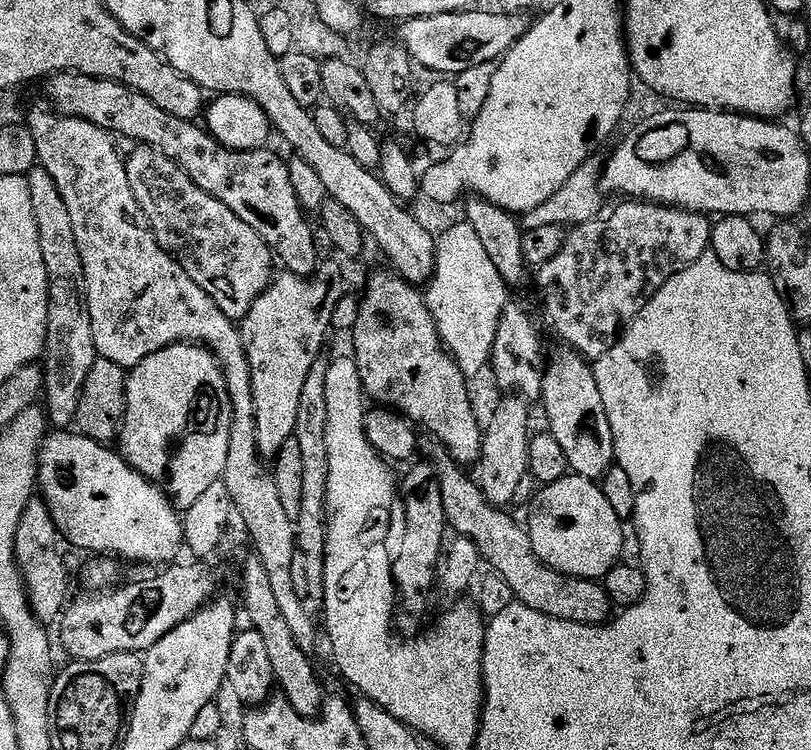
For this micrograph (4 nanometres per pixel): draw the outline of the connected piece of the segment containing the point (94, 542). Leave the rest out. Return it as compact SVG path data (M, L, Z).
M56 430L44 439L44 449L40 451L38 488L54 518L54 526L67 543L69 540L74 547L92 552L88 554L119 557L121 561L137 560L140 564L171 565L180 548L182 552L185 547L181 513L173 508L161 488L131 468L119 451L112 450L109 445L94 442L76 430Z

